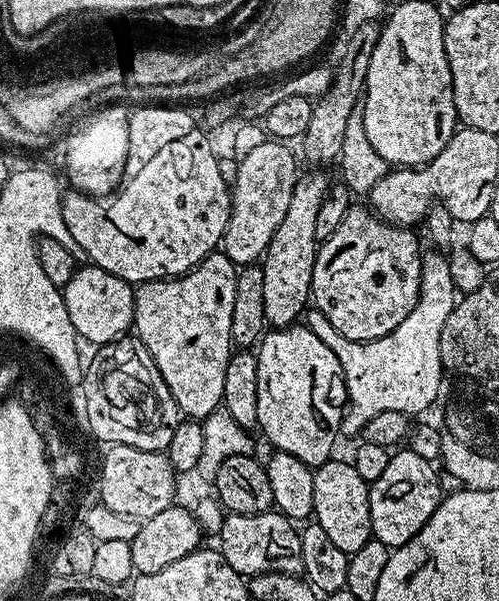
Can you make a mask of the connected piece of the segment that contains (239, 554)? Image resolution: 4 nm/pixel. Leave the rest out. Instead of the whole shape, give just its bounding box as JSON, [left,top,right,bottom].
[221,509,303,576]

